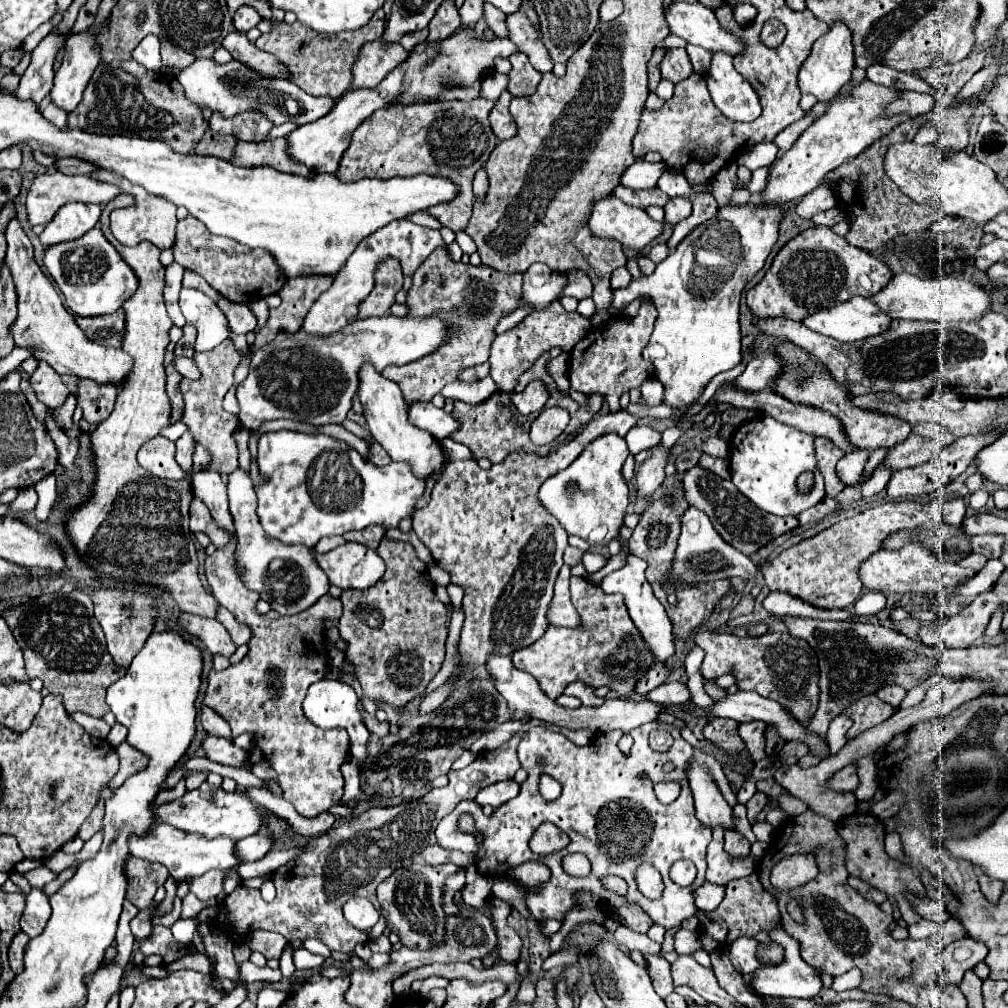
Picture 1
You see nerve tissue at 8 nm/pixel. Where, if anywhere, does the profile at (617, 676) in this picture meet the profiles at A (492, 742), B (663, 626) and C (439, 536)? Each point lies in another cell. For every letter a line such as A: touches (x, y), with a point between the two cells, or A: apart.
A: apart
B: touches (630, 618)
C: touches (532, 643)

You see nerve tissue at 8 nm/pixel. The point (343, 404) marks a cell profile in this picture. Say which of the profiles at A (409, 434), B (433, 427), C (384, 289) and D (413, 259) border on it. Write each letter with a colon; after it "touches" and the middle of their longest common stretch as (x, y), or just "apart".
A: touches (359, 370)
B: apart
C: touches (373, 316)
D: touches (326, 335)

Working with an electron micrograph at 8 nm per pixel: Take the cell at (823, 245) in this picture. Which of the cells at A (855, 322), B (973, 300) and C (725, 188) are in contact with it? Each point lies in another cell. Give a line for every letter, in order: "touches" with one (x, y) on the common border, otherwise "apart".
A: touches (835, 304)
B: touches (882, 287)
C: apart

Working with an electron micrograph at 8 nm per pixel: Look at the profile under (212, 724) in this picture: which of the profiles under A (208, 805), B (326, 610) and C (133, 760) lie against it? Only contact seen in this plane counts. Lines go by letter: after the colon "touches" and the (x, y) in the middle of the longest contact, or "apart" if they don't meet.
A: apart
B: touches (221, 717)
C: apart

